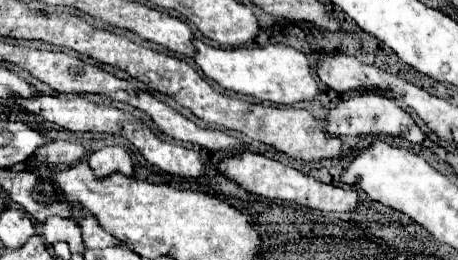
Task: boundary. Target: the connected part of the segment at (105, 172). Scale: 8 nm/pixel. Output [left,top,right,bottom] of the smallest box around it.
[89,146,133,176]

